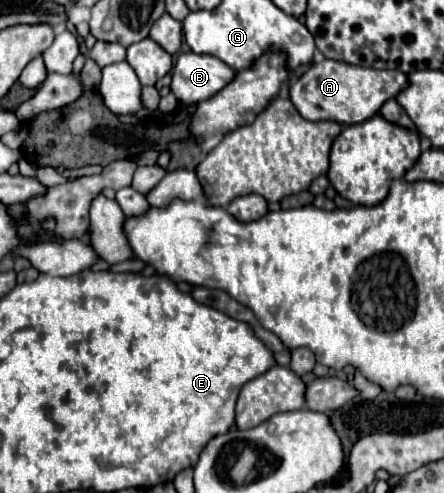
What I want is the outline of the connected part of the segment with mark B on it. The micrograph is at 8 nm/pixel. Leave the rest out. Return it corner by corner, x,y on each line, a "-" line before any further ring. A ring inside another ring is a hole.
179,55
173,67
171,91
175,97
185,103
199,103
215,97
225,85
235,79
235,71
213,55

